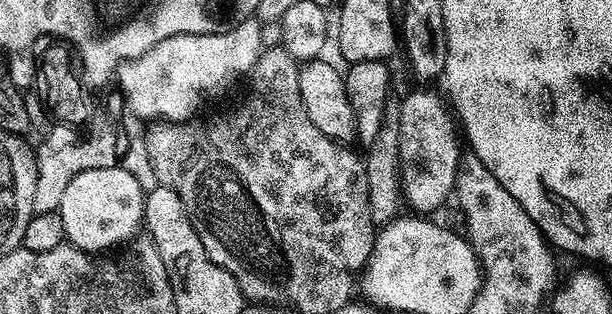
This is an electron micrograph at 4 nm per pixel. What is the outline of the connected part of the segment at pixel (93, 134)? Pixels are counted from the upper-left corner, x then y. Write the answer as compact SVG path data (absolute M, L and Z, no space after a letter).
M93 110L86 122L77 123L75 126L55 124L51 128L50 133L36 147L38 186L34 207L38 213L49 213L58 206L64 195L64 187L68 187L68 183L71 183L76 175L92 168L108 168L112 157L120 153L120 119L110 111Z

